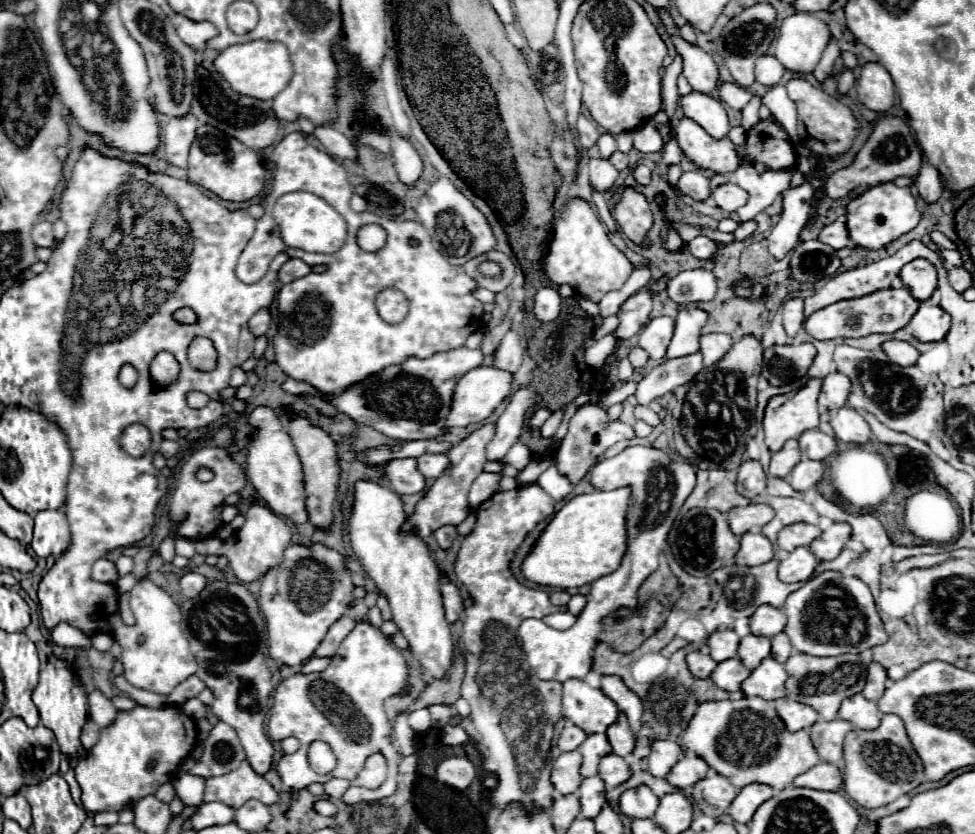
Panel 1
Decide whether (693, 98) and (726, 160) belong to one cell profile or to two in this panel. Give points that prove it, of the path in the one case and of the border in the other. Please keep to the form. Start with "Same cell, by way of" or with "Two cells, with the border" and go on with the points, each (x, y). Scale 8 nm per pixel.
Two cells, with the border (681, 115), (696, 121), (714, 139), (721, 141), (728, 138)

